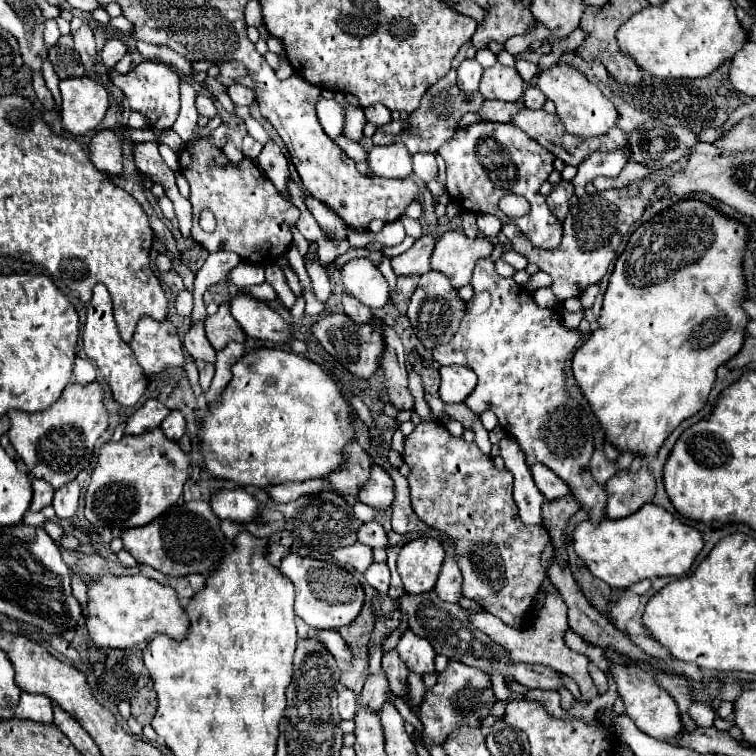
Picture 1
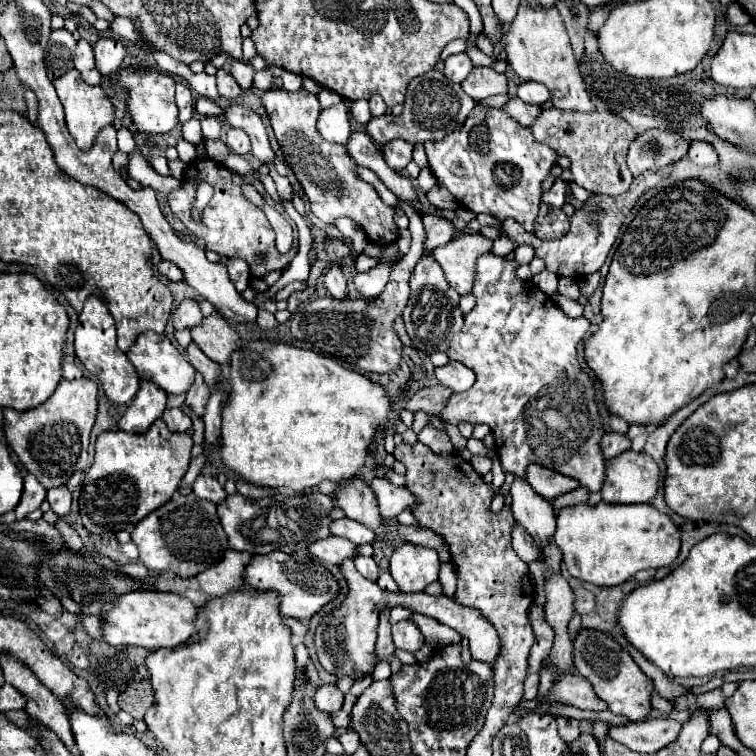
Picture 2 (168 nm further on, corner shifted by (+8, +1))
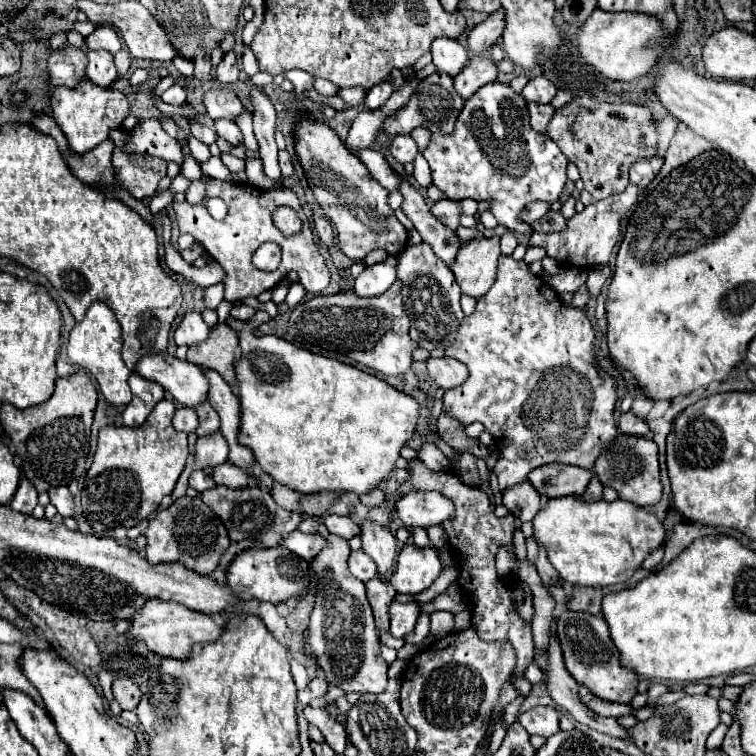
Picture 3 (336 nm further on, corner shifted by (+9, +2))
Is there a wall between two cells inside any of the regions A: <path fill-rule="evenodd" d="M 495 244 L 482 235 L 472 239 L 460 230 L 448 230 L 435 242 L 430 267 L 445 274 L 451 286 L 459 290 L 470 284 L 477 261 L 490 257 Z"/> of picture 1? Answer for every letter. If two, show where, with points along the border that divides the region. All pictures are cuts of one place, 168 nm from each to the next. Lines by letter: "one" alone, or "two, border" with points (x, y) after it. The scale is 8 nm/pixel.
A: one

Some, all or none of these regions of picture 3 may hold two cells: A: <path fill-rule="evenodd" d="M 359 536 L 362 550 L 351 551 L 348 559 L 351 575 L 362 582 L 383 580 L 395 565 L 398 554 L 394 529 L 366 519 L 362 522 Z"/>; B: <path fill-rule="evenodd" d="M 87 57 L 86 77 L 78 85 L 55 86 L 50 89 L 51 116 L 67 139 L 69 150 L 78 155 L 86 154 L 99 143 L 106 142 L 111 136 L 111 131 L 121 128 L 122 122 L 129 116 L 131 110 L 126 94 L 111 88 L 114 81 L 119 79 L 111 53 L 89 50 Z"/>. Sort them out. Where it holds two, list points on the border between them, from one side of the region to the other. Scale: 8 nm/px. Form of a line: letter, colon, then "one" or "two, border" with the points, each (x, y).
A: two, border (362, 550), (377, 566), (377, 578)
B: two, border (85, 78), (99, 86), (110, 87)

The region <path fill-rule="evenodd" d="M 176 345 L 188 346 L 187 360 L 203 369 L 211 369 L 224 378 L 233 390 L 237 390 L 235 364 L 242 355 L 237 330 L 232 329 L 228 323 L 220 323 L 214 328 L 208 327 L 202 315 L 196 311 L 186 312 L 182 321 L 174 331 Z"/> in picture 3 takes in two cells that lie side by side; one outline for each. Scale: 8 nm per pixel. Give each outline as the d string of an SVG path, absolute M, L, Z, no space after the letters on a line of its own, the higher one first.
M196 311L186 312L174 331L174 341L178 346L202 343L207 339L210 330L211 328L204 322L200 313Z
M220 323L209 331L207 339L188 346L187 360L203 369L211 369L237 390L235 364L242 355L237 330Z

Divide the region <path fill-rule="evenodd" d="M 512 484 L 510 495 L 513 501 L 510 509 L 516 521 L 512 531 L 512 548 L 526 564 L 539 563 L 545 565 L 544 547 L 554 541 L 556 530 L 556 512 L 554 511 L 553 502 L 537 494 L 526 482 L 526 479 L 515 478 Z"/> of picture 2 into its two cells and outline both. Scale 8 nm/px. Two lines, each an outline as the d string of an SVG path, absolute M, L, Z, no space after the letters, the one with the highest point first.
M515 478L512 482L510 509L518 524L521 524L539 550L539 564L545 565L544 547L554 541L556 512L553 502L546 500L531 488L526 479Z
M518 523L515 524L512 531L512 548L526 564L539 563L539 550L535 546L535 541Z

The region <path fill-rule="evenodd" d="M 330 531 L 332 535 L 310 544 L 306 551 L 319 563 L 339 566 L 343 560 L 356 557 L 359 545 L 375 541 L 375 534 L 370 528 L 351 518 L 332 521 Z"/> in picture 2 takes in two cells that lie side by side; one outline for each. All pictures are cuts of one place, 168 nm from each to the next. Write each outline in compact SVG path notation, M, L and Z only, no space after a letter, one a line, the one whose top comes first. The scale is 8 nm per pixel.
M341 518L331 522L330 531L332 535L343 537L359 547L359 545L372 544L375 534L364 524L360 524L351 518Z
M330 535L327 539L320 539L310 544L307 554L319 563L335 564L339 566L345 559L354 559L358 546L340 536Z

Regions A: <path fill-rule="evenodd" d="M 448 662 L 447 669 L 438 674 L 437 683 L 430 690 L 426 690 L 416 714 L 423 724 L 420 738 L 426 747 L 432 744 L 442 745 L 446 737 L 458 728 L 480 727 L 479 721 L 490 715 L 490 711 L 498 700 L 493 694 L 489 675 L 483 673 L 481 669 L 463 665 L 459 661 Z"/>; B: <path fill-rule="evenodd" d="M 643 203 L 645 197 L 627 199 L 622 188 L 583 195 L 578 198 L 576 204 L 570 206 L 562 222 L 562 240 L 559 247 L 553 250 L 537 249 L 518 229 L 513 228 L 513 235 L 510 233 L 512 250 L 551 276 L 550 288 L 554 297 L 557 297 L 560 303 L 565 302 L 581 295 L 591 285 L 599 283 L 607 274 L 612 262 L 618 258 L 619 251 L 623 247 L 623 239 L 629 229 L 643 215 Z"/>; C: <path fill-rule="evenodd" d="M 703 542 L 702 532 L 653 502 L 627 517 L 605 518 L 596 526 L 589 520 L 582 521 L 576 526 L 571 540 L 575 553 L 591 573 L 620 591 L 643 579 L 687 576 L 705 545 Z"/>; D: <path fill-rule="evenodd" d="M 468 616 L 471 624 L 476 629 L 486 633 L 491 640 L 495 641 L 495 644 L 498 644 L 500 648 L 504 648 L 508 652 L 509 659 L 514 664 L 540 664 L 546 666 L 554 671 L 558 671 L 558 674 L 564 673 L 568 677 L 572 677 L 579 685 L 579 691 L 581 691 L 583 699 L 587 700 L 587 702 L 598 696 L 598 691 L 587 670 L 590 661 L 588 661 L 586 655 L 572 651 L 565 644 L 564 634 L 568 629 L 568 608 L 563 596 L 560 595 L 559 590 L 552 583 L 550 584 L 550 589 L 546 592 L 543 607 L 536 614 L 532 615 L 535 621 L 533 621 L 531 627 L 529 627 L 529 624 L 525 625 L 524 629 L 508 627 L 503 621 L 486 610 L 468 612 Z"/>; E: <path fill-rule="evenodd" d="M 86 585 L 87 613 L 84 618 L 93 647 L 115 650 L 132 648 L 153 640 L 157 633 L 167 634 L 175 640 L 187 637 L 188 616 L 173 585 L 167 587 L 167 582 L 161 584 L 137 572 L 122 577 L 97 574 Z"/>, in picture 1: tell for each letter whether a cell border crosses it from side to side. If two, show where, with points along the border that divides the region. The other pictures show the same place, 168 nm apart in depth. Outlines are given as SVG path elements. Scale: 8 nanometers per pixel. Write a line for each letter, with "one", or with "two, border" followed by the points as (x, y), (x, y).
A: one
B: one
C: one
D: one
E: one

